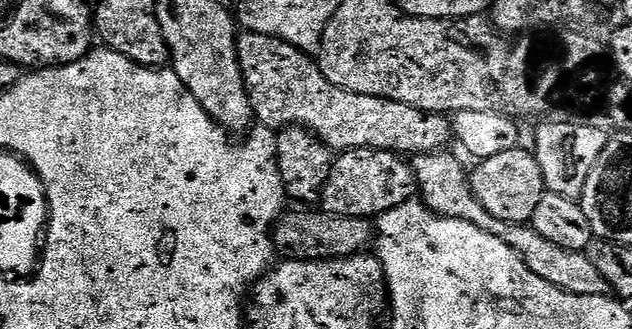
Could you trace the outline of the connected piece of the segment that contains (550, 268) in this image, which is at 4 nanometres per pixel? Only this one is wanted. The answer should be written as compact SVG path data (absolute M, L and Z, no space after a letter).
M449 152L424 153L415 156L412 161L414 179L420 200L427 209L438 214L439 217L451 217L472 223L480 231L488 231L488 235L496 235L532 271L532 275L540 275L540 279L552 283L552 287L560 287L572 295L603 296L607 292L606 280L596 271L592 259L588 259L585 252L569 253L564 247L556 247L556 243L548 243L532 227L526 225L509 225L506 221L496 219L484 211L482 204L474 197L470 190L468 169L465 169L454 157L449 157Z

